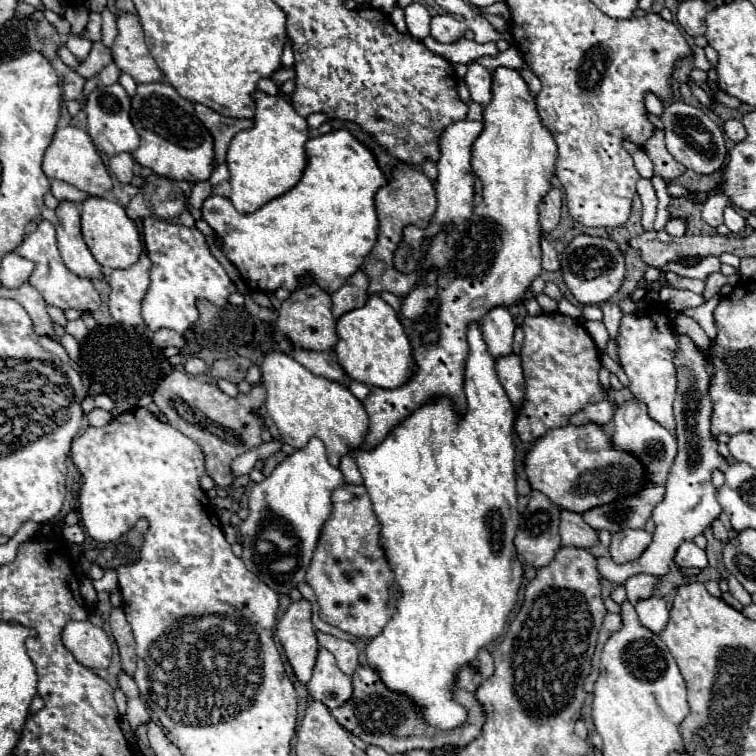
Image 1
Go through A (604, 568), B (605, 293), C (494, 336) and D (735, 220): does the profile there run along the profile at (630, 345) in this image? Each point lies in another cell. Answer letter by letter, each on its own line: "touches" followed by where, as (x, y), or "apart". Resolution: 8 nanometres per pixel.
A: touches (676, 381)
B: apart
C: apart
D: apart

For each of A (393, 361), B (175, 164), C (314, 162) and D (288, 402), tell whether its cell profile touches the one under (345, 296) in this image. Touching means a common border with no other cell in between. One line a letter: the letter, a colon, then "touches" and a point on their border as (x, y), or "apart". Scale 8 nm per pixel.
A: touches (353, 308)
B: apart
C: touches (345, 281)
D: apart

